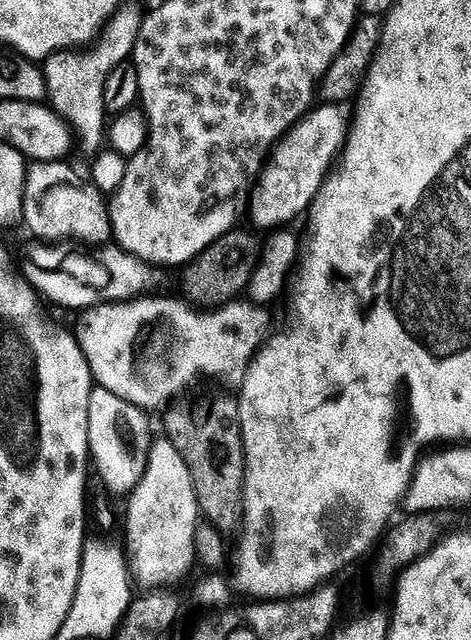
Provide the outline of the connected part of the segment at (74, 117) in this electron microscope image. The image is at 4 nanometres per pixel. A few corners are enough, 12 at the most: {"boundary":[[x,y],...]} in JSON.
{"boundary":[[88,47],[43,62],[47,101],[90,155],[107,141],[103,87],[117,55]]}

